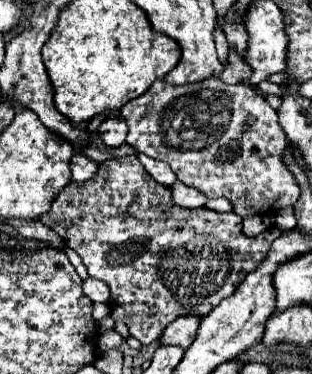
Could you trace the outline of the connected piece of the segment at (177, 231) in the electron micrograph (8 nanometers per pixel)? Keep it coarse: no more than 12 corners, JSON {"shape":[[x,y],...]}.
{"shape":[[135,155],[43,223],[141,345],[203,319],[279,227],[173,205]]}

